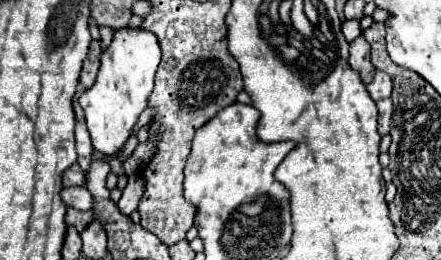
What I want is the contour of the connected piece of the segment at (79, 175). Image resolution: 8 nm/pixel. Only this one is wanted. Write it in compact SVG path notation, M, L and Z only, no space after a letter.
M73 164L73 166L63 174L63 186L65 186L65 188L85 186L85 172L81 170L79 164Z

